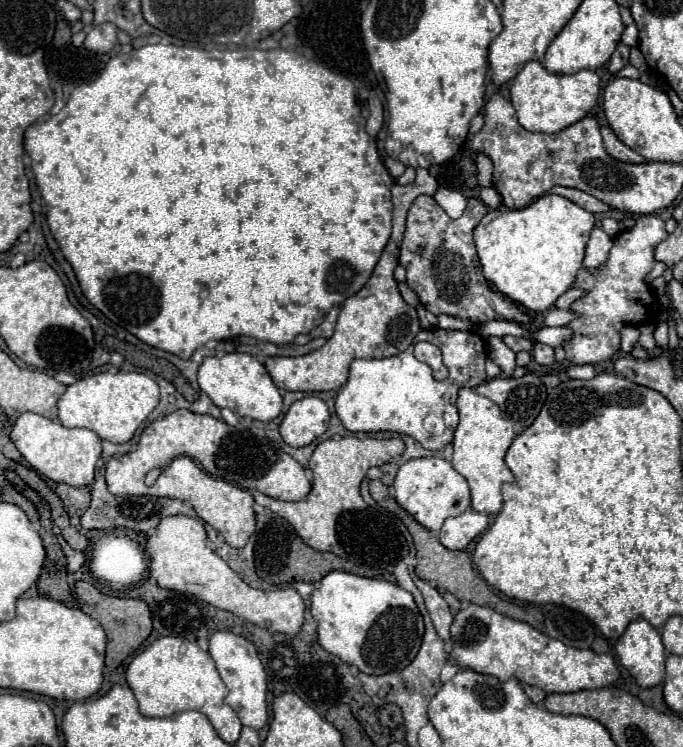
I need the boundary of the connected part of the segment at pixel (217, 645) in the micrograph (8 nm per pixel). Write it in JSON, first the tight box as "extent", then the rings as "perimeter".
{"extent":[210,632,268,730],"perimeter":[[[214,632],[210,636],[210,656],[216,662],[220,678],[228,688],[226,704],[238,714],[244,726],[260,730],[268,722],[268,708],[266,708],[266,672],[258,658],[256,646],[232,632]]]}

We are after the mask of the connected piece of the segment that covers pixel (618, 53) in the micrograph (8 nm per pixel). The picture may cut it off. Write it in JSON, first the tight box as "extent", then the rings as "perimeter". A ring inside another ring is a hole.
{"extent":[608,42,628,74],"perimeter":[[[620,42],[620,44],[616,46],[610,62],[608,62],[608,72],[610,72],[610,74],[616,74],[616,72],[622,70],[626,64],[628,64],[628,46]]]}

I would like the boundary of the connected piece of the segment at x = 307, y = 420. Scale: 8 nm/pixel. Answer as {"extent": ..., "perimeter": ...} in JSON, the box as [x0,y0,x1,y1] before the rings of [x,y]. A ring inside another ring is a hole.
{"extent":[280,396,330,448],"perimeter":[[[304,396],[286,412],[280,424],[280,434],[288,446],[302,448],[322,436],[328,430],[328,422],[330,412],[326,402],[316,396]]]}

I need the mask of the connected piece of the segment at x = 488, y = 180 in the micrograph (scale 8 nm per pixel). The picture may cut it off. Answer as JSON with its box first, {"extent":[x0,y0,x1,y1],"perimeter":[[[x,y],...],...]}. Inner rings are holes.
{"extent":[476,154,493,187],"perimeter":[[[478,154],[476,166],[478,166],[478,184],[482,187],[491,187],[493,185],[493,163],[488,160],[488,156]]]}

